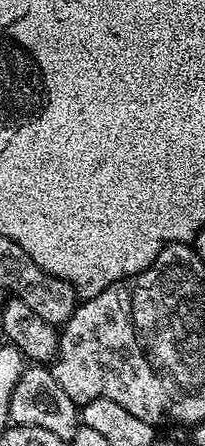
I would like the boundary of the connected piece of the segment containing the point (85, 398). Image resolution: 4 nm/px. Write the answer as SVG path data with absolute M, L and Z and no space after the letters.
M122 284L110 285L101 295L76 304L73 315L61 327L58 356L50 371L76 407L93 403L93 399L113 399L113 403L121 403L137 419L155 426L155 380L160 374L153 368L135 331L123 288Z

